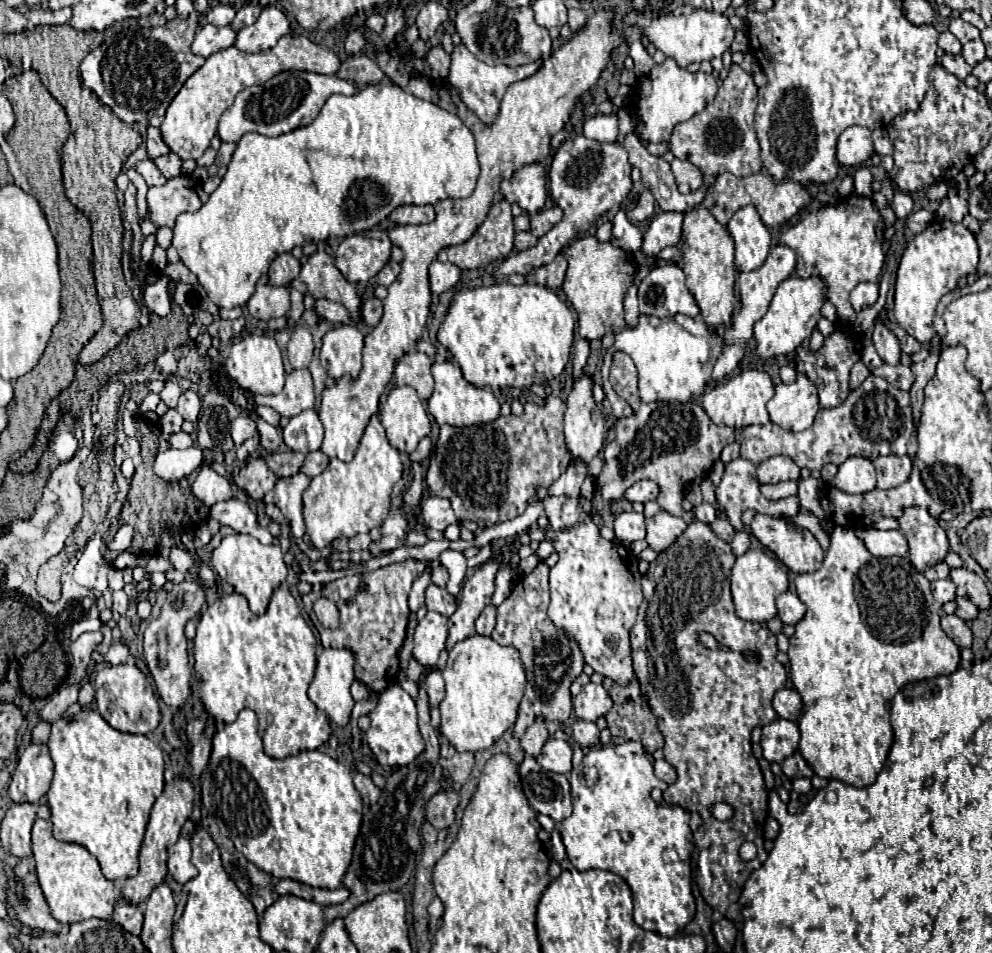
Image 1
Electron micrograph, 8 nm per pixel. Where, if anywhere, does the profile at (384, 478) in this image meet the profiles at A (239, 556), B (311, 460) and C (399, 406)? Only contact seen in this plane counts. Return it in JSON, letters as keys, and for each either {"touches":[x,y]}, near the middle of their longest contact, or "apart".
{"A":"apart","B":{"touches":[323,470]},"C":{"touches":[386,435]}}

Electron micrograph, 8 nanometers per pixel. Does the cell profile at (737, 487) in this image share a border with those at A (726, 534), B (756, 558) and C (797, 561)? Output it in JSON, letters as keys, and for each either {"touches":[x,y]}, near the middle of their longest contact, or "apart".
{"A":{"touches":[731,524]},"B":"apart","C":{"touches":[769,514]}}

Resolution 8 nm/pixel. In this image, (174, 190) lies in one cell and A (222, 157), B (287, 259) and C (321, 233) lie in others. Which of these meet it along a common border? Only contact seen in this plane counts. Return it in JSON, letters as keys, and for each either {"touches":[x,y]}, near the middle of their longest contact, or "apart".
{"A":"apart","B":"apart","C":{"touches":[189,212]}}

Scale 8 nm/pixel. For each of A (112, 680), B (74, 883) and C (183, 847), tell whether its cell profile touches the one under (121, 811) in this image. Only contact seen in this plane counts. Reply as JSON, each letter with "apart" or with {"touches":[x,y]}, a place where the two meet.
{"A":{"touches":[114,727]},"B":{"touches":[83,847]},"C":"apart"}

